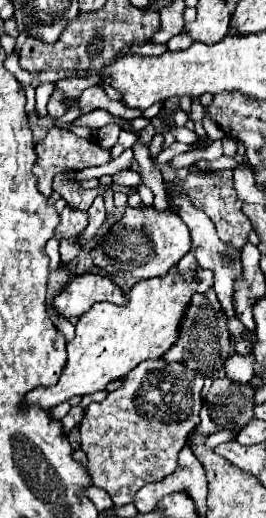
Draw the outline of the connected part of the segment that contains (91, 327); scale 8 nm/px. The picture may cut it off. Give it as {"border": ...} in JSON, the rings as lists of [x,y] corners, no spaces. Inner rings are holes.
{"border":[[[173,266],[167,276],[137,282],[129,292],[131,300],[123,306],[109,302],[93,304],[75,324],[75,338],[67,344],[69,358],[59,382],[55,386],[39,386],[29,392],[19,406],[21,412],[25,412],[31,404],[51,410],[73,396],[93,394],[107,388],[113,380],[123,378],[129,370],[133,370],[133,366],[149,358],[161,358],[179,336],[179,320],[191,296],[195,292],[207,292],[213,286],[213,272],[199,268],[197,278],[199,282],[185,282]]]}

